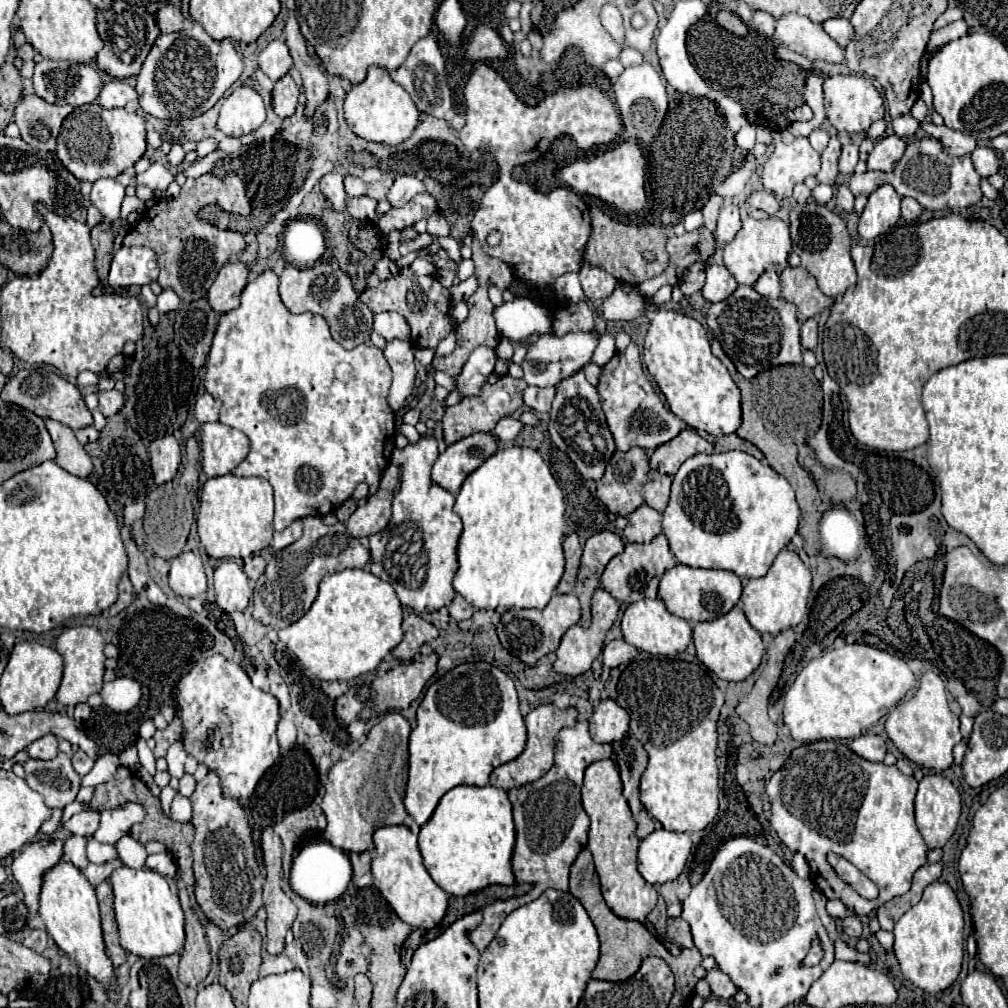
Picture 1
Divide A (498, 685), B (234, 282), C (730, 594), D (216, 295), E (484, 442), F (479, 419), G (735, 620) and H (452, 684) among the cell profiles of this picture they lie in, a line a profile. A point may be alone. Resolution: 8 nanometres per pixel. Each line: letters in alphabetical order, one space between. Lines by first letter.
A H
B D
C
E
F
G

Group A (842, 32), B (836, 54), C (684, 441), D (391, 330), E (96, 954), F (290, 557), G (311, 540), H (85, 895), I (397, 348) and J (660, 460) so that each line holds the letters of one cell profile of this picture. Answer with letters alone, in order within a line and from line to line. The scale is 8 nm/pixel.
A
B
C J
D
E H
F G
I

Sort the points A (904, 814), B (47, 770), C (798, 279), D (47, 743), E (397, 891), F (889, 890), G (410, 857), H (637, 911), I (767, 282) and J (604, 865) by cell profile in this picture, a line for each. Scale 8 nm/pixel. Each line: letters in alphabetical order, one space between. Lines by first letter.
A F
B
C
D
E G
H J
I

